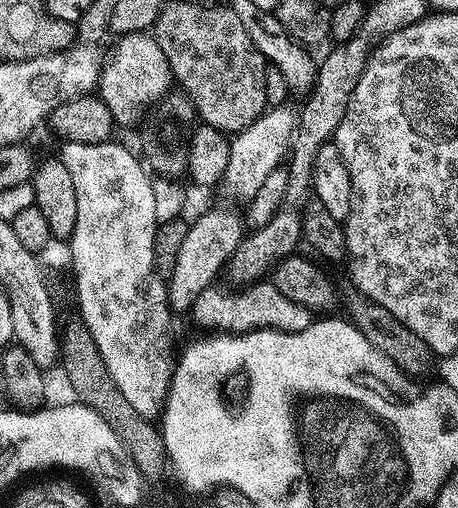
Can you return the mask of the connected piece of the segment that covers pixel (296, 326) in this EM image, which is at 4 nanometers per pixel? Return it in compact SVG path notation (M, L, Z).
M260 282L244 287L242 290L231 290L235 292L222 292L219 286L212 286L204 290L197 298L197 302L193 302L189 316L193 318L203 328L215 328L219 334L244 334L257 332L260 329L271 329L274 332L300 332L308 328L313 322L313 313L305 306L297 306L297 302L293 302L293 298L285 298L285 294L281 294L281 290L277 290L277 286L270 282Z

